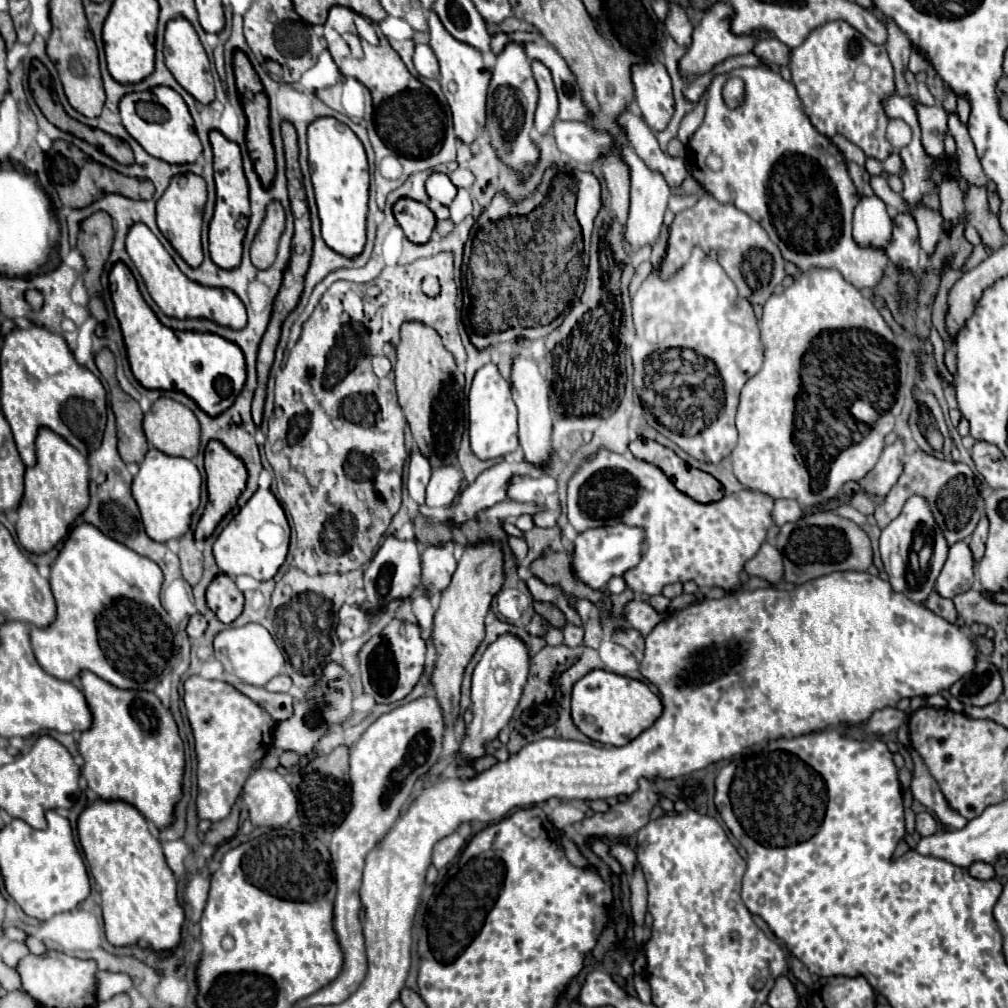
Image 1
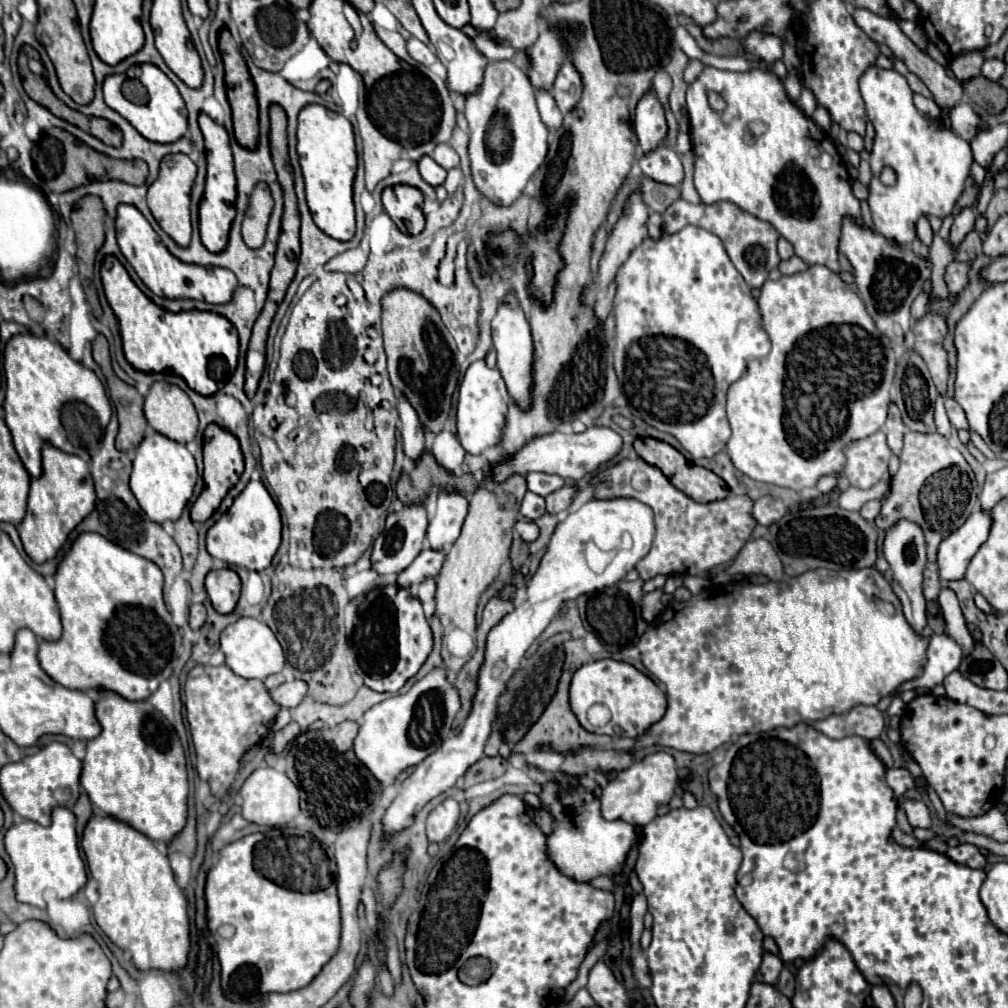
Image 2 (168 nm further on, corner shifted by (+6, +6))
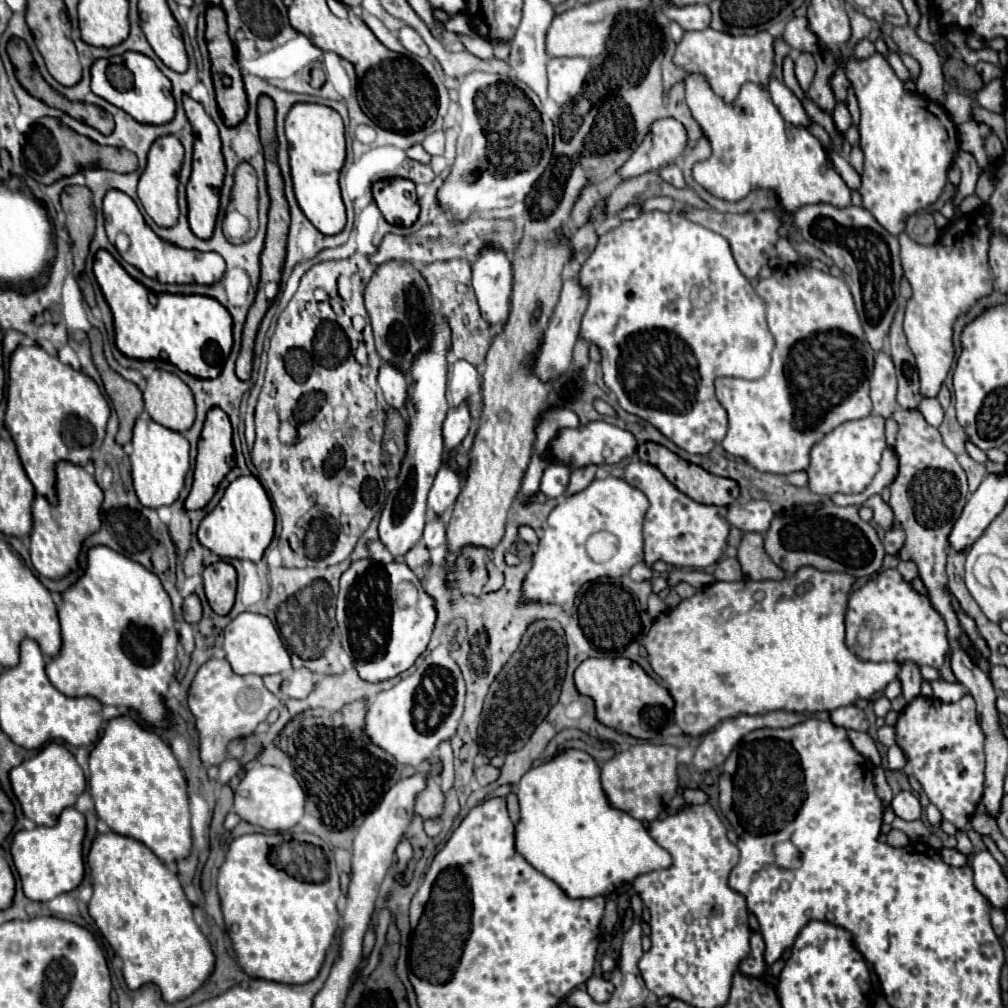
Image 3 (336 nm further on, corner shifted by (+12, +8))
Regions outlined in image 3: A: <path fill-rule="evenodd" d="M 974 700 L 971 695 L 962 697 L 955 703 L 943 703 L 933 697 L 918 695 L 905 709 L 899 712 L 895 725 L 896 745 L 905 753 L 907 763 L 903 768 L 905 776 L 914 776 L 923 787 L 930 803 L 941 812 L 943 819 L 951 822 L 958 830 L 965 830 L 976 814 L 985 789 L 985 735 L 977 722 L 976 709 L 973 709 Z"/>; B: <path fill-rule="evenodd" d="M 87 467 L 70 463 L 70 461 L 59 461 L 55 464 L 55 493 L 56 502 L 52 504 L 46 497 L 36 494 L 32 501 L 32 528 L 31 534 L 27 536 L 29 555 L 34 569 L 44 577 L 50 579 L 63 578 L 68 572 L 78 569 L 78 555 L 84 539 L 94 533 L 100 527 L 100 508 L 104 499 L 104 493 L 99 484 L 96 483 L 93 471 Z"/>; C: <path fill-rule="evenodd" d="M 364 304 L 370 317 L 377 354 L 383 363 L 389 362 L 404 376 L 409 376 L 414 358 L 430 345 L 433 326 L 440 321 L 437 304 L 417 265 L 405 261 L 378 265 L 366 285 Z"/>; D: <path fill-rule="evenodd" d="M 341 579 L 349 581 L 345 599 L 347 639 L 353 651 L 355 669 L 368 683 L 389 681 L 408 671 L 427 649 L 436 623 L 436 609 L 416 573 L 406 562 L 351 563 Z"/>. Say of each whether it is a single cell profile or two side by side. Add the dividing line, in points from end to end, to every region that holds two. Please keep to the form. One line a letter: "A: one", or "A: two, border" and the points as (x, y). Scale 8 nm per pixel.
A: one
B: one
C: one
D: one

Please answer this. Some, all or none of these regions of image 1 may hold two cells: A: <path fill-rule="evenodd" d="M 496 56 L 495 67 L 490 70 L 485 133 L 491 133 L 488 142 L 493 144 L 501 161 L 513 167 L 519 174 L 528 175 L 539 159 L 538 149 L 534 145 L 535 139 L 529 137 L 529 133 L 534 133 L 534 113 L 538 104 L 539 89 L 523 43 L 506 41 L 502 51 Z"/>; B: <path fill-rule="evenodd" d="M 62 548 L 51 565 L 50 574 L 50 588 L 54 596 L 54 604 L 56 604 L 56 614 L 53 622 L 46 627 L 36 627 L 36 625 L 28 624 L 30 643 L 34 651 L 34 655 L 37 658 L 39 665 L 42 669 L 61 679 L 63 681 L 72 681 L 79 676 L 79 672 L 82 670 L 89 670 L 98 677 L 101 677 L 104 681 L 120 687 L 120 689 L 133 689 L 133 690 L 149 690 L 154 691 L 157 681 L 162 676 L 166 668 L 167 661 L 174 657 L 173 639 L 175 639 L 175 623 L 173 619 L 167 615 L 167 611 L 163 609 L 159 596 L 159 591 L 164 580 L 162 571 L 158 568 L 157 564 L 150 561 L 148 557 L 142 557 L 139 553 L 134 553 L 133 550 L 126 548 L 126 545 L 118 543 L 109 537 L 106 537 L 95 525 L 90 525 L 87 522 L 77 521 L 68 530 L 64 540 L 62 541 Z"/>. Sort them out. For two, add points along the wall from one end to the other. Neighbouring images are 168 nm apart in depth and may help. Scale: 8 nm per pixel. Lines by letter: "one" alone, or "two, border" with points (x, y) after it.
A: one
B: one

